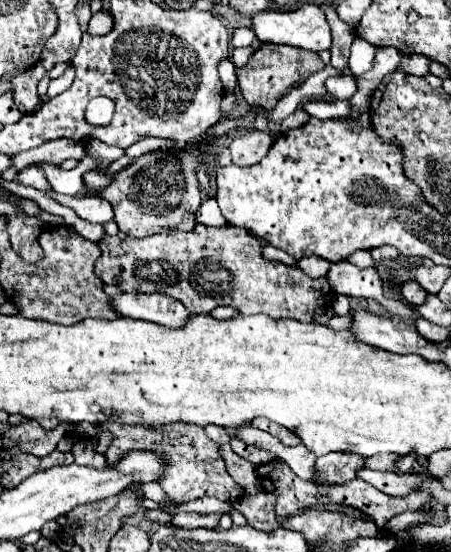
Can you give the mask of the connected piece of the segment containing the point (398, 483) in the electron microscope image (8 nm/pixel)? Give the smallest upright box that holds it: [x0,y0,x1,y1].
[359,468,425,494]

